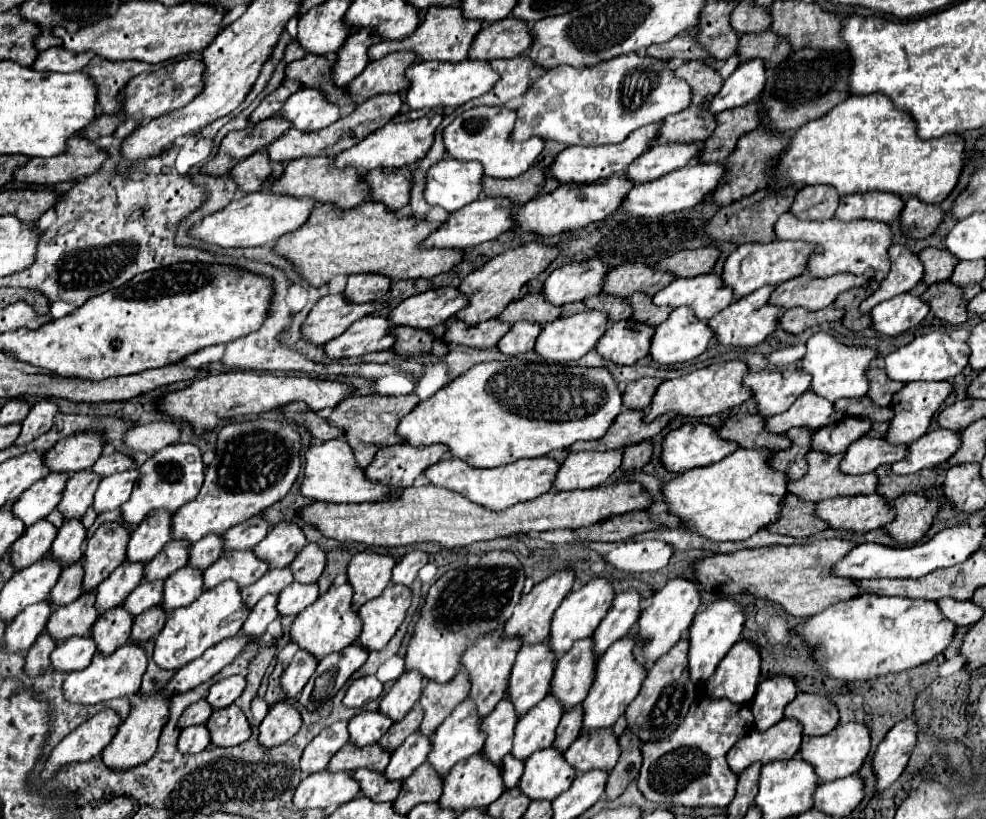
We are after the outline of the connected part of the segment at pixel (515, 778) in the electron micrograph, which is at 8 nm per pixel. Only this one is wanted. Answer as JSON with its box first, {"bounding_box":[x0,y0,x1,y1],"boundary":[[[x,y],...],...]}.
{"bounding_box":[502,755,522,789],"boundary":[[[506,755],[502,759],[502,781],[504,781],[504,789],[514,789],[522,777],[522,761]]]}

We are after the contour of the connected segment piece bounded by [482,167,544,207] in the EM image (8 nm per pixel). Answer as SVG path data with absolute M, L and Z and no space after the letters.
M530 167L526 173L514 179L482 177L482 191L486 197L506 197L516 207L522 207L526 201L536 197L542 185L544 185L542 167Z

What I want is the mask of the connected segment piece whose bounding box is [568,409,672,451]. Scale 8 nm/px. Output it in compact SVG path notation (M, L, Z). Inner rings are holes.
M624 409L614 419L614 423L610 425L610 429L606 431L606 435L602 439L586 441L586 443L574 443L574 445L568 447L568 451L598 451L598 449L612 451L612 449L624 449L628 445L652 439L672 419L670 415L666 415L666 417L654 419L652 423L644 423L642 417L644 417L644 411Z

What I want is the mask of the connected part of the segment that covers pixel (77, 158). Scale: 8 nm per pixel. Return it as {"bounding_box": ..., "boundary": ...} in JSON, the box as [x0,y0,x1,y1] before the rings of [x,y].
{"bounding_box":[14,135,106,185],"boundary":[[[74,135],[68,139],[64,153],[48,159],[32,157],[14,173],[14,181],[32,185],[54,185],[60,181],[72,181],[98,171],[104,159],[106,155],[92,141]]]}

